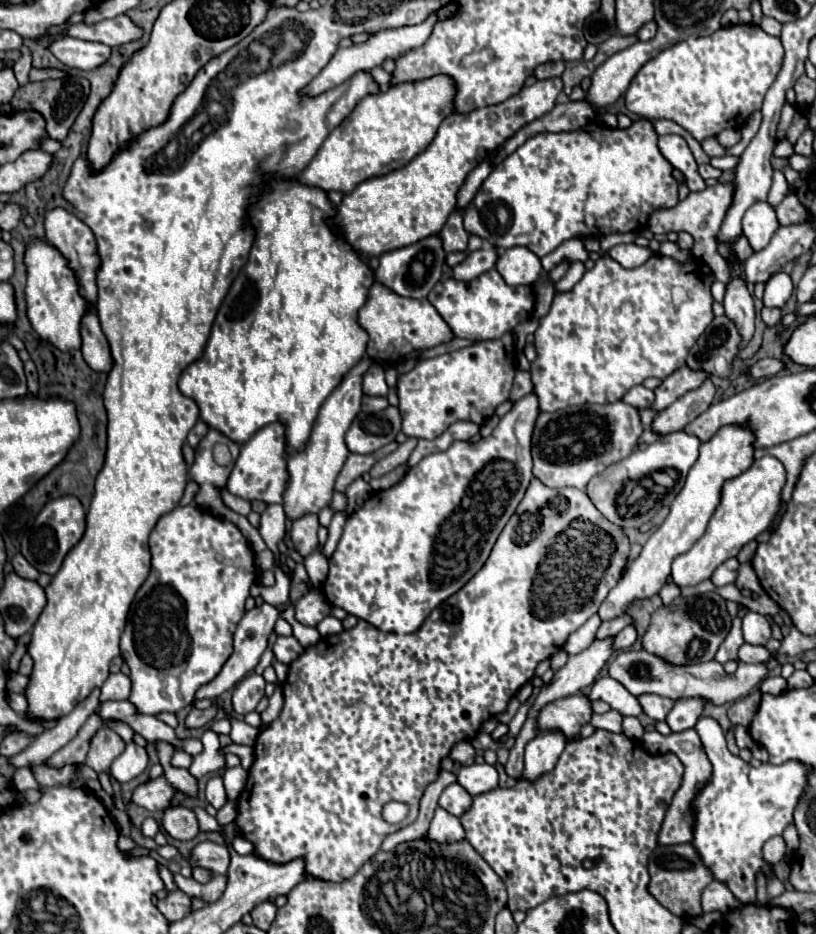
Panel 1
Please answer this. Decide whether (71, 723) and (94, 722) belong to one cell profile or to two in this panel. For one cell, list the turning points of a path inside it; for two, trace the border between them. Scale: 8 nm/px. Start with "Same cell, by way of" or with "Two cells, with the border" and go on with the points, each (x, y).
Two cells, with the border (47, 763), (58, 750), (61, 750), (68, 742), (72, 741), (72, 738), (76, 737), (80, 728), (86, 723), (86, 720), (94, 712), (98, 712)

